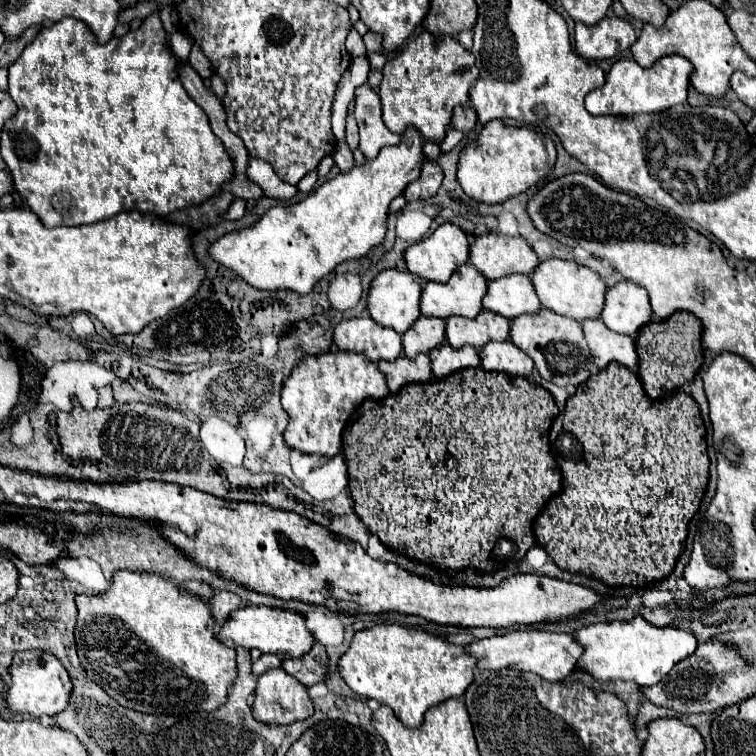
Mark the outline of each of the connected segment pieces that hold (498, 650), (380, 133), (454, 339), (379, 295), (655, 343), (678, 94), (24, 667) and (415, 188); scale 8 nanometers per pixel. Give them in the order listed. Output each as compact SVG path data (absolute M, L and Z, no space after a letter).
M513 629L505 635L479 639L465 647L475 659L479 669L503 669L503 667L519 667L519 671L531 671L541 675L547 681L563 681L573 667L577 665L579 657L583 655L583 645L567 633L553 633L553 631L539 631L539 629Z
M361 85L355 91L355 119L361 135L361 151L369 159L377 157L379 149L385 145L397 145L401 135L391 133L381 119L381 101L369 85Z
M485 309L475 319L451 315L445 319L445 337L451 347L473 345L481 349L489 341L505 341L509 337L509 323L509 319Z
M385 269L377 273L369 285L367 293L367 311L379 323L381 327L395 329L399 335L405 333L421 315L419 311L419 297L421 297L421 287L423 281L415 275L409 275L407 271L397 271L397 269Z
M677 311L663 321L649 321L639 329L635 339L639 355L639 379L651 399L663 399L675 393L683 383L693 381L693 375L703 363L701 333L701 321L687 311Z
M673 53L657 59L649 69L639 67L633 59L619 59L611 71L605 75L603 87L597 87L589 91L585 97L585 107L593 115L635 115L635 113L655 113L665 111L673 105L683 105L687 101L687 87L689 87L689 75L693 71L693 65Z
M17 651L11 663L11 679L13 685L7 691L7 705L11 711L17 713L29 713L31 717L43 717L43 715L57 715L69 705L69 697L73 691L71 677L63 663L47 651Z
M425 161L423 165L423 171L421 171L421 177L411 181L403 195L407 201L415 201L415 199L427 199L427 197L433 197L437 193L437 189L441 187L441 181L443 181L443 171L441 167L437 167L437 163L433 161Z

